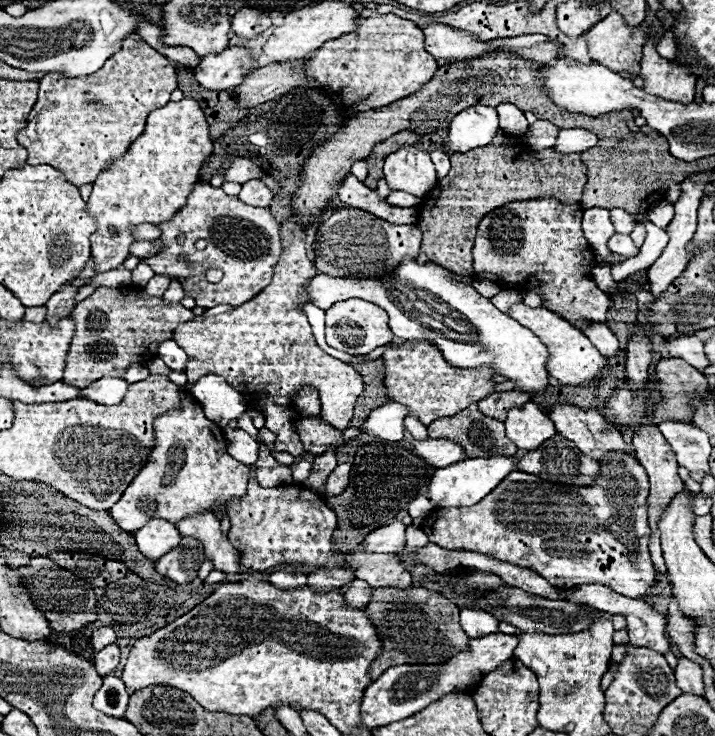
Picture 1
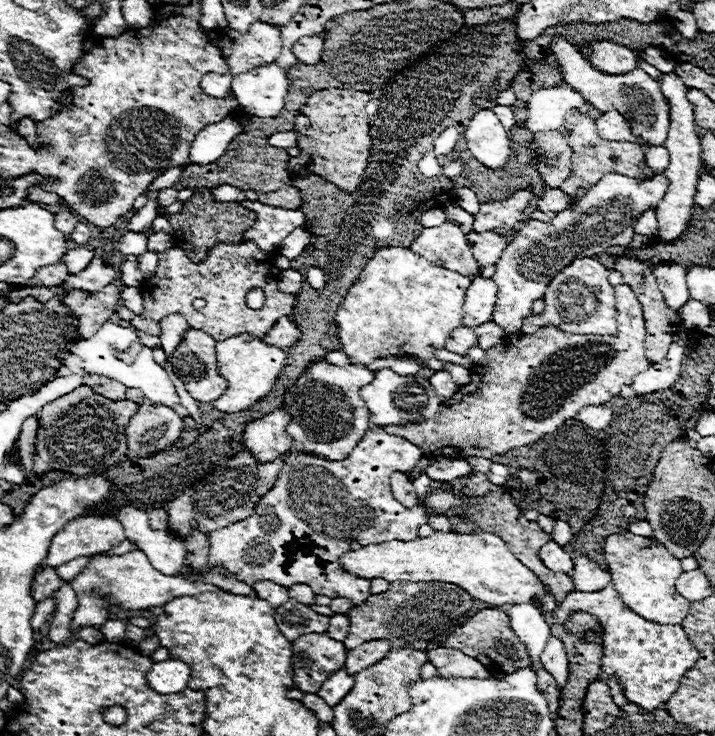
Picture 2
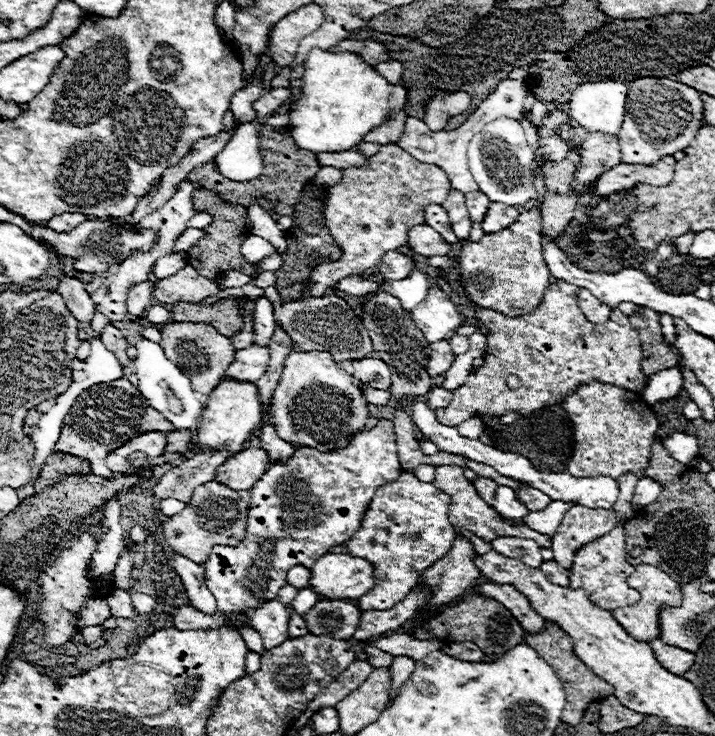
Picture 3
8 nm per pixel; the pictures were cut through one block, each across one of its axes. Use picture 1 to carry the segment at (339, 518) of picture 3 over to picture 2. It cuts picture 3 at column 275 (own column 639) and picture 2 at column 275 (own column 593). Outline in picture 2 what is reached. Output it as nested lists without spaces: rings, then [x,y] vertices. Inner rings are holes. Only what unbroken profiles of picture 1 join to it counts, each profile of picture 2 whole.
[[[374,426],[366,432],[366,436],[358,442],[346,462],[326,462],[312,454],[288,454],[274,488],[262,496],[262,500],[254,508],[254,514],[238,524],[210,532],[210,566],[222,564],[230,572],[238,574],[238,578],[246,584],[260,580],[270,580],[284,588],[290,588],[294,584],[308,584],[314,594],[330,598],[350,598],[354,606],[364,602],[370,596],[370,580],[346,574],[342,566],[338,566],[338,558],[340,554],[346,554],[350,550],[352,542],[366,546],[390,540],[408,542],[418,538],[418,526],[426,524],[428,516],[420,506],[408,510],[394,500],[390,490],[390,474],[394,470],[412,468],[420,458],[422,452],[418,450],[418,446],[414,446],[406,438],[386,434],[380,426]],[[306,520],[318,520],[318,530]]]

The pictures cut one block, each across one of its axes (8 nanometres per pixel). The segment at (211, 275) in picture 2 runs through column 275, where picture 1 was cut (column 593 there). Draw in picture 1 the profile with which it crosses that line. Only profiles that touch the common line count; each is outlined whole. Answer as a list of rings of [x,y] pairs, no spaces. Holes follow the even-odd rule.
[[[554,198],[508,202],[508,206],[492,210],[484,216],[476,232],[472,248],[474,276],[515,290],[532,284],[532,292],[542,296],[542,306],[564,316],[568,322],[576,326],[588,322],[606,324],[612,298],[598,290],[592,280],[590,262],[594,252],[582,234],[580,222],[580,204],[560,204]]]

